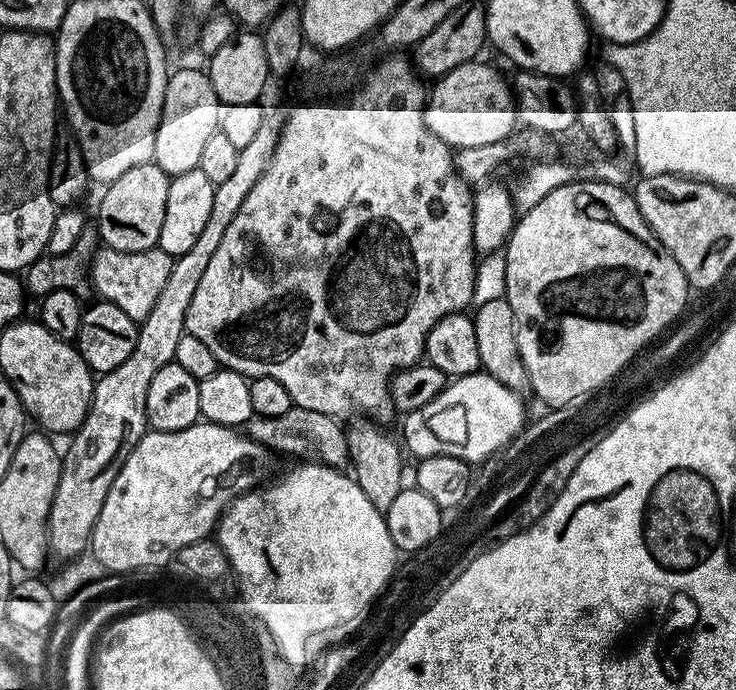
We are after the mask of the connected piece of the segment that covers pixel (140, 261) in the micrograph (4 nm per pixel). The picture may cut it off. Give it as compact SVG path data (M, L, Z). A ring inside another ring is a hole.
M110 247L99 251L91 264L90 278L95 291L101 292L107 303L126 310L130 319L143 322L155 310L158 298L170 279L174 257L161 248L154 247L141 252L116 252Z

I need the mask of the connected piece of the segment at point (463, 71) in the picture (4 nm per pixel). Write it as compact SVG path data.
M480 63L460 64L439 77L435 81L436 89L433 92L431 89L426 104L430 130L456 150L507 140L518 128L518 104L513 89L510 84L508 89L498 69Z

